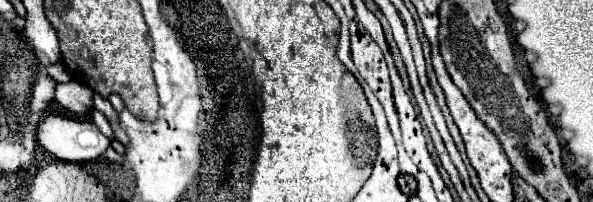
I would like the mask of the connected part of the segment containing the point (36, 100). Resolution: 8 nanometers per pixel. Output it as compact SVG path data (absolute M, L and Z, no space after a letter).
M49 75L41 77L35 83L33 91L31 91L31 99L29 99L27 111L29 113L41 113L41 111L45 111L49 107L49 103L53 101L53 87L55 87L55 81L51 81Z

